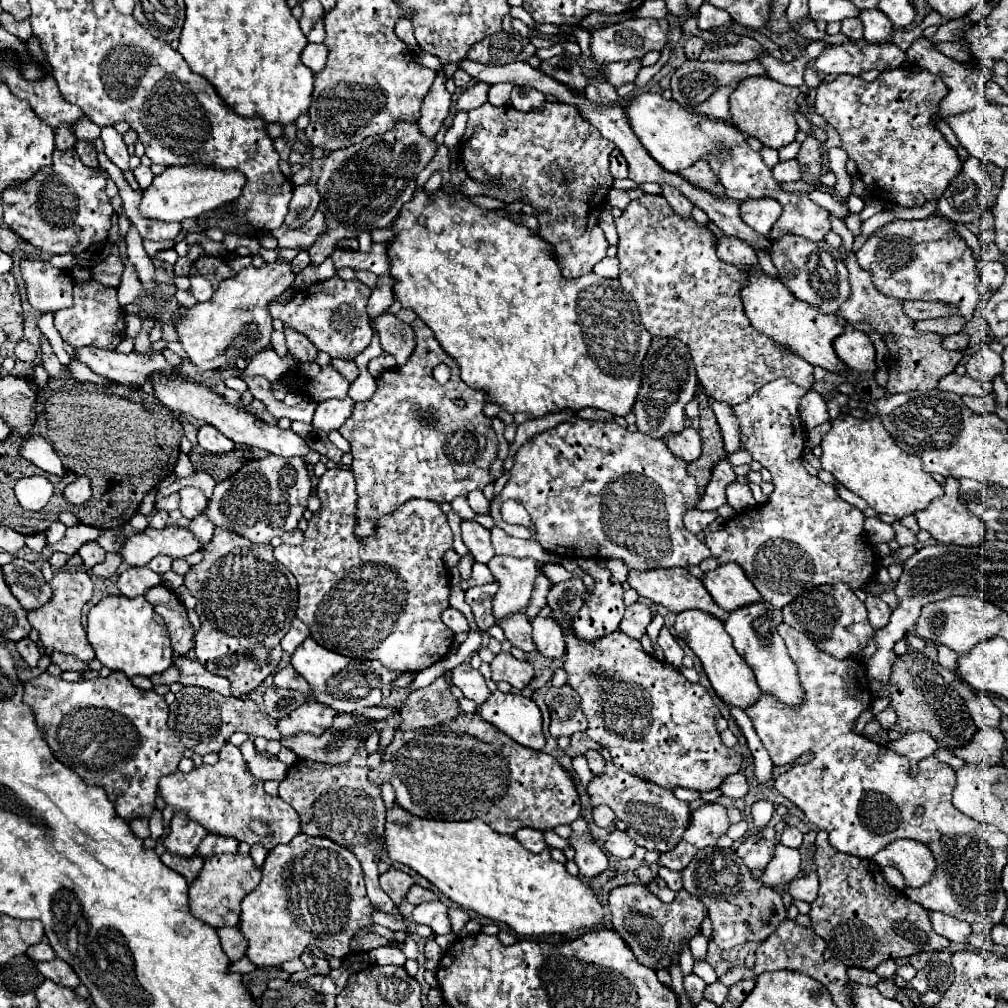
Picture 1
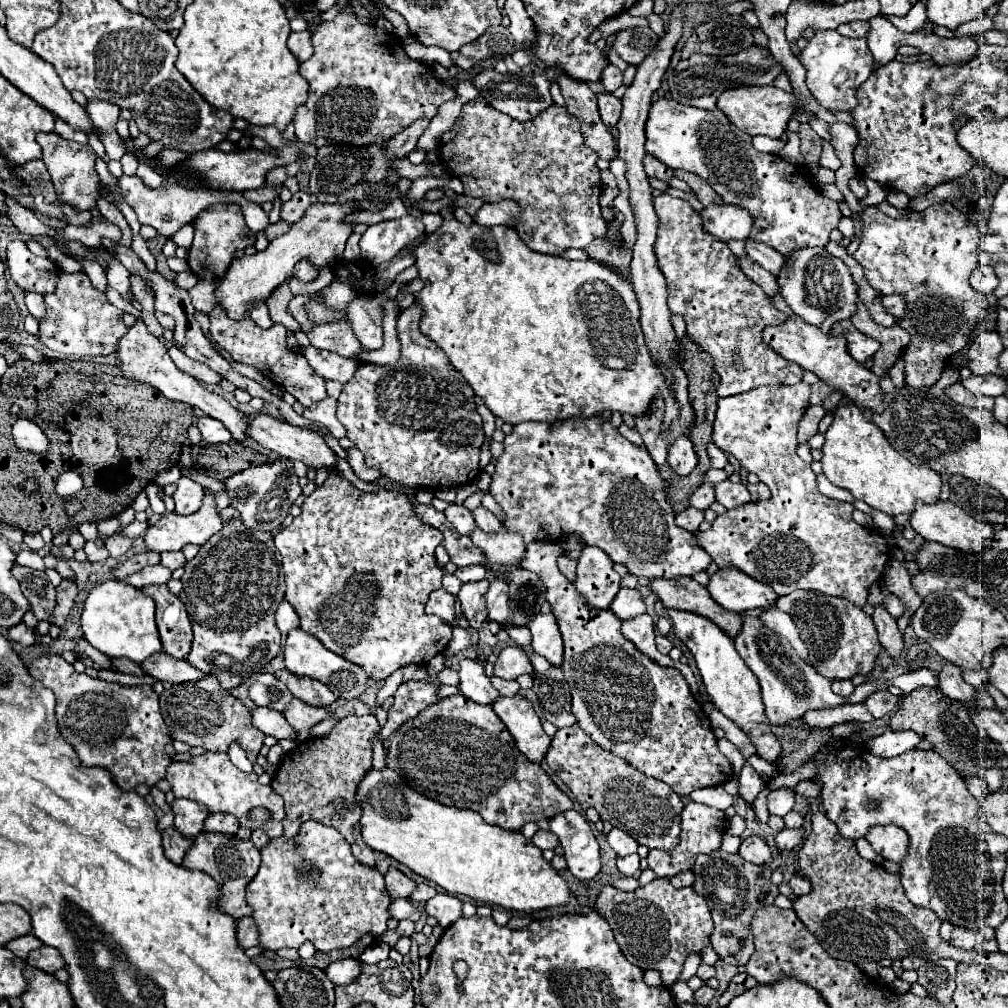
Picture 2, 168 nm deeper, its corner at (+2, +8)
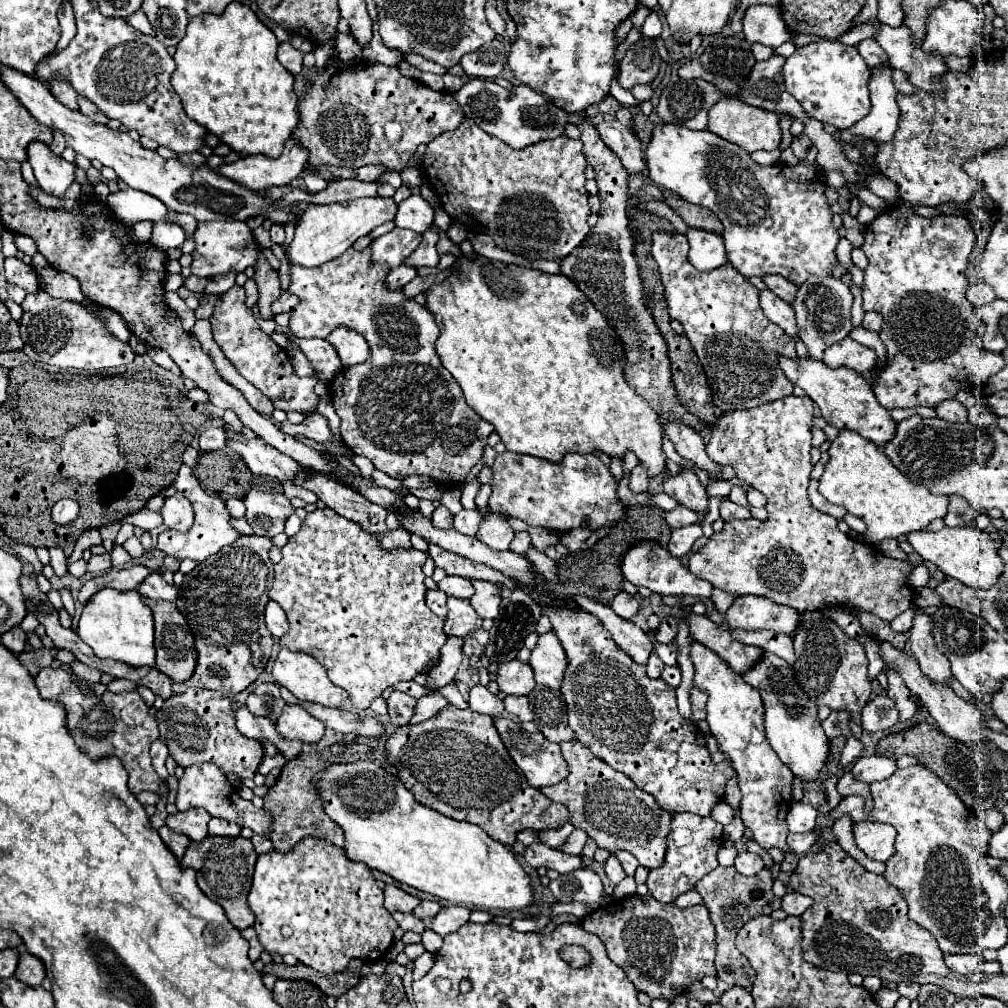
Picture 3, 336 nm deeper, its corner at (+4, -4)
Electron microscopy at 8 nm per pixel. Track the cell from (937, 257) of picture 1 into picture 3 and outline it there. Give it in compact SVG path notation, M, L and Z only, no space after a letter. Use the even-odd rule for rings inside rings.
M894 205L894 207L886 207L886 211L882 211L864 231L864 245L862 245L862 251L866 249L866 257L870 261L868 269L866 269L866 275L864 275L864 291L862 291L862 297L864 297L864 303L862 303L862 309L864 311L876 311L884 317L884 325L882 325L882 331L880 331L880 339L884 341L886 349L888 349L888 365L878 373L878 379L876 383L872 385L872 391L876 395L876 399L880 401L882 407L886 409L910 409L910 407L936 407L940 405L942 401L946 399L954 399L956 393L962 389L966 391L976 391L976 389L982 389L988 379L992 375L996 375L1000 369L1006 367L1006 361L1002 359L1000 353L990 353L984 349L982 345L982 335L984 335L984 323L978 315L978 309L968 301L968 297L964 295L966 293L966 287L968 287L968 279L966 279L966 267L968 267L968 255L974 247L974 231L970 227L970 223L964 219L964 217L954 217L954 215L942 215L942 217L934 217L934 219L926 219L926 217L920 217L916 213L912 213L912 209L908 209L906 205Z

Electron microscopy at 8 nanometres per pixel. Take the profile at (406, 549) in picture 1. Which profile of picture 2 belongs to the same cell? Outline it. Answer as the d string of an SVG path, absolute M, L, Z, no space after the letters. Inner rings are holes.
M340 471L330 473L328 479L306 497L302 513L294 523L274 537L286 575L286 601L296 609L300 627L330 651L364 667L372 679L386 679L396 669L412 663L426 665L434 655L446 649L452 627L424 611L430 593L442 587L442 567L438 567L434 555L440 543L442 533L420 521L410 495L392 489L364 493Z

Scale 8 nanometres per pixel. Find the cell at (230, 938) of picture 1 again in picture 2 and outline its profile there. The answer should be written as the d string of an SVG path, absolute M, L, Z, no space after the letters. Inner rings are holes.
M244 917L236 921L236 937L238 937L238 945L244 950L258 945L258 929L252 917Z

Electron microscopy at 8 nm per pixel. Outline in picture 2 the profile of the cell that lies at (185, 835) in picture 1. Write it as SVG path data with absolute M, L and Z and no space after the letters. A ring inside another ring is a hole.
M174 799L172 811L174 811L174 827L184 837L196 837L202 831L204 819L208 817L208 809L190 799Z

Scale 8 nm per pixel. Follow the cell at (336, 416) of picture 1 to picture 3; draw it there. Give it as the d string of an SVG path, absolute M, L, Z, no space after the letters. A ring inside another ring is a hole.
M314 413L314 415L308 415L300 425L292 425L288 419L280 425L280 429L288 435L304 435L308 439L314 439L318 443L324 443L326 447L338 451L340 449L340 443L338 441L332 441L332 433L330 433L330 427L328 427L328 419L320 413Z

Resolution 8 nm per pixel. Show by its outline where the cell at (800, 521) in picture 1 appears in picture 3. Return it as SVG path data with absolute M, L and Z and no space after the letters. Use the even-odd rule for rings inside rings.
M794 395L764 403L748 411L732 411L720 415L706 445L706 453L716 463L730 465L736 471L736 477L748 481L754 489L758 489L768 499L766 511L770 513L770 517L764 523L756 519L724 523L724 529L720 533L714 533L700 551L692 553L688 569L696 577L708 581L712 587L728 591L734 597L762 595L798 611L816 611L826 605L842 605L848 611L870 611L884 621L892 621L896 615L912 607L914 593L908 577L914 567L910 561L898 561L880 555L874 547L850 539L846 533L838 531L834 517L824 515L816 507L812 507L806 495L812 473L812 419L814 401L810 397Z

